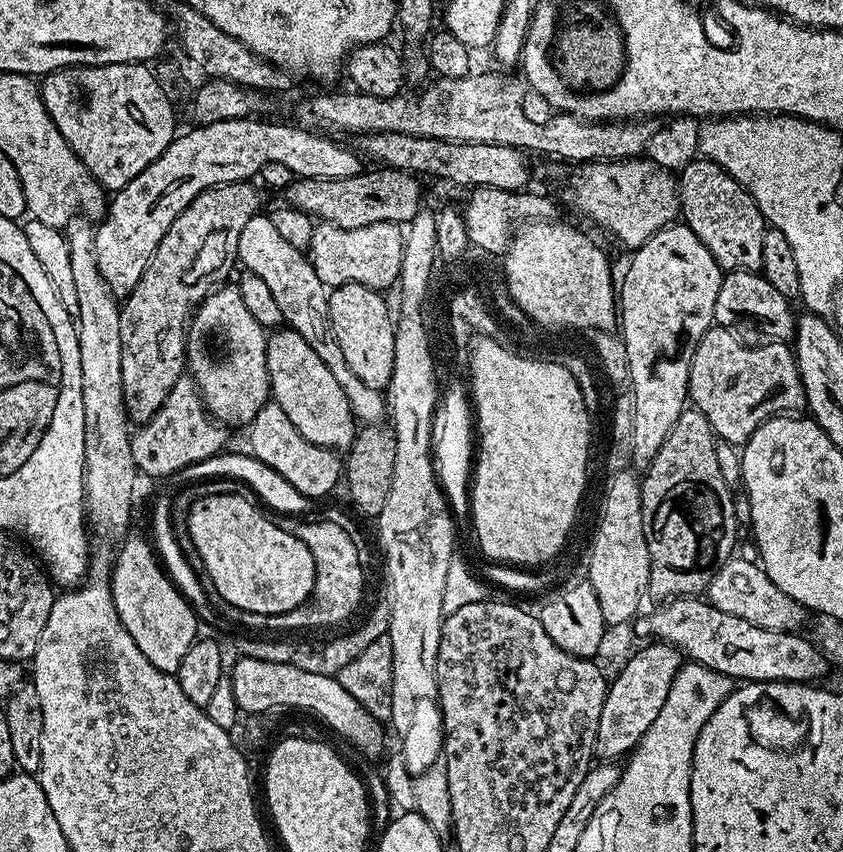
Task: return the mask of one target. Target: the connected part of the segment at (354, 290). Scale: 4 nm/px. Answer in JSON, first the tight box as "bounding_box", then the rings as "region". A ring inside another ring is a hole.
{"bounding_box":[328,284,396,389],"region":[[[343,284],[328,293],[328,317],[332,323],[334,338],[342,346],[342,354],[350,370],[366,382],[366,386],[387,389],[394,370],[394,338],[396,325],[383,296],[375,288],[361,284]]]}

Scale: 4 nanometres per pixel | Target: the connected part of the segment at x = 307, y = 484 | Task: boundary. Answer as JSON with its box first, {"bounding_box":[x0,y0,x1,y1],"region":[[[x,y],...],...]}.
{"bounding_box":[247,402,342,498],"region":[[[274,402],[266,403],[258,414],[254,414],[251,424],[247,425],[248,444],[251,455],[276,470],[282,478],[290,482],[295,490],[304,496],[315,498],[324,496],[336,488],[336,483],[342,480],[342,460],[333,449],[323,448],[298,434],[294,430],[294,422],[286,418],[286,410]]]}

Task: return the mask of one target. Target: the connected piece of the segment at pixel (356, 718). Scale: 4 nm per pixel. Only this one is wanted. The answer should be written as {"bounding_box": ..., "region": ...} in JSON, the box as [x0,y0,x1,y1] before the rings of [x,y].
{"bounding_box":[230,656,385,756],"region":[[[240,656],[237,661],[233,668],[231,665],[230,675],[241,713],[268,714],[273,711],[271,708],[301,708],[304,711],[301,713],[311,714],[325,729],[333,728],[362,755],[376,756],[383,750],[385,725],[376,720],[350,690],[342,687],[335,675],[310,674],[310,670],[298,670],[293,664],[262,662],[249,656]]]}

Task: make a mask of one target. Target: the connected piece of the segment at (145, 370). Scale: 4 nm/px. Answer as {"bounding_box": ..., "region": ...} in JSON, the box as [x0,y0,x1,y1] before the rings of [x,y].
{"bounding_box":[119,181,261,422],"region":[[[240,181],[207,188],[174,220],[170,230],[151,256],[142,278],[128,297],[121,303],[119,330],[122,340],[122,386],[129,417],[136,422],[147,422],[164,404],[172,387],[186,372],[184,341],[187,322],[201,303],[217,287],[235,266],[238,241],[246,223],[261,213],[261,189],[251,181]]]}

